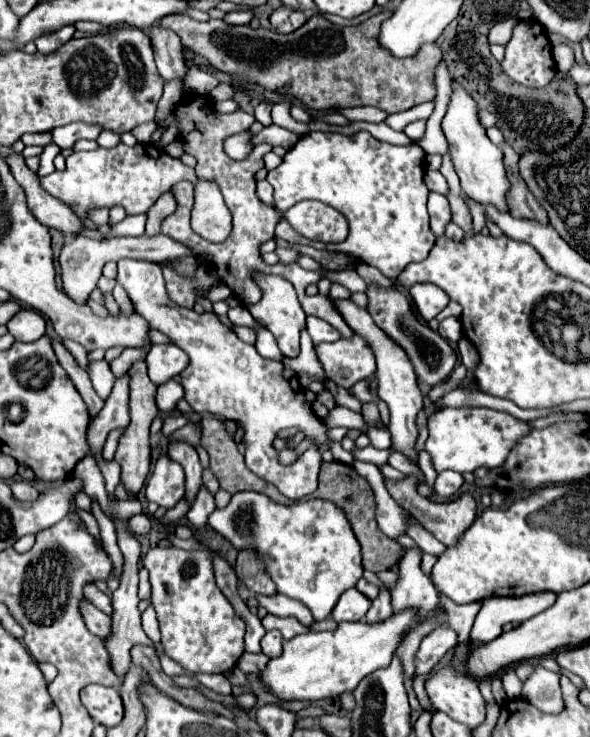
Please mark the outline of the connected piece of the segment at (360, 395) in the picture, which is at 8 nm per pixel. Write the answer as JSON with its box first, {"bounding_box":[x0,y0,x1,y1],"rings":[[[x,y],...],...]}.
{"bounding_box":[350,380,378,402],"rings":[[[360,380],[350,388],[350,394],[356,396],[360,402],[378,402],[378,394],[370,388],[370,380]]]}

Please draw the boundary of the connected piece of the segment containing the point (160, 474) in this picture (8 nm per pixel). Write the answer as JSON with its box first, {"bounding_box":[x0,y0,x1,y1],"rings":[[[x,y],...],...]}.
{"bounding_box":[146,454,184,508],"rings":[[[162,454],[146,484],[148,502],[172,508],[184,496],[184,470],[170,456]]]}

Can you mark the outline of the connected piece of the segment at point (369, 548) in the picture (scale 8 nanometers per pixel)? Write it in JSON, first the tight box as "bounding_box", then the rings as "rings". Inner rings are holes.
{"bounding_box":[310,462,404,572],"rings":[[[322,462],[320,466],[320,478],[318,478],[318,488],[316,492],[312,492],[310,498],[324,498],[324,500],[332,500],[334,504],[338,504],[344,514],[348,516],[352,530],[362,546],[362,562],[364,568],[370,572],[382,572],[382,570],[390,570],[398,564],[398,560],[404,554],[404,548],[394,540],[388,538],[376,524],[376,500],[374,500],[374,492],[370,488],[370,484],[356,474],[356,470],[348,464],[342,462]]]}

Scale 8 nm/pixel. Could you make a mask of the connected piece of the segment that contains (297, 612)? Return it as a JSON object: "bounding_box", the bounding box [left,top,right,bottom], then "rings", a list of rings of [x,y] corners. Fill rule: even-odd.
{"bounding_box":[256,594,314,626],"rings":[[[274,594],[274,596],[256,596],[256,600],[274,616],[294,616],[298,618],[304,626],[312,626],[314,618],[308,612],[308,608],[304,608],[304,604],[300,604],[298,600]]]}

